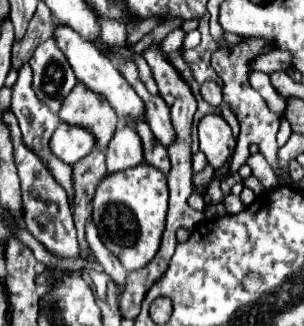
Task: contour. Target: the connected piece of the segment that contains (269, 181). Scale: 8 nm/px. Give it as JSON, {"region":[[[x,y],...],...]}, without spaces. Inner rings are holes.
{"region":[[[260,152],[250,154],[250,158],[246,160],[246,164],[252,168],[252,174],[264,184],[266,190],[272,190],[272,188],[278,186],[278,180],[276,180],[272,168],[268,166],[268,162],[266,162],[264,156]]]}

